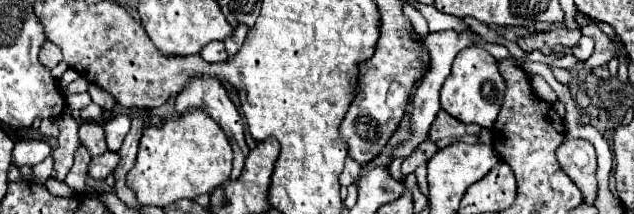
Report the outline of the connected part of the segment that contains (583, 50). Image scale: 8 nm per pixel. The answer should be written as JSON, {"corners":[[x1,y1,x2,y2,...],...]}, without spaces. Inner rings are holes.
{"corners":[[581,37,579,43,573,47,573,55,575,55,577,59,581,59,581,61,589,59,591,53,593,53,593,41,591,41,589,37]]}

